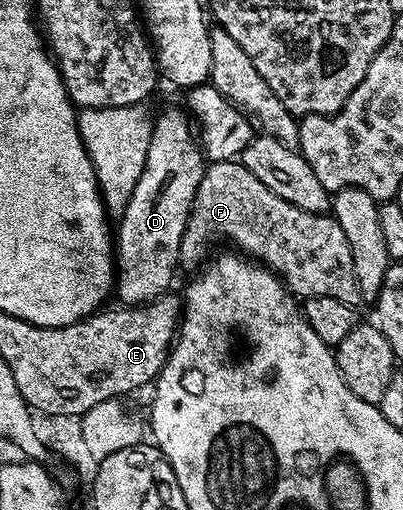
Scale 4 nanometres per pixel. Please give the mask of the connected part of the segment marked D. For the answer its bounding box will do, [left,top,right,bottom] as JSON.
[116,108,207,307]

